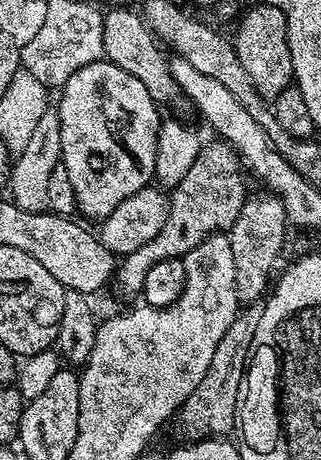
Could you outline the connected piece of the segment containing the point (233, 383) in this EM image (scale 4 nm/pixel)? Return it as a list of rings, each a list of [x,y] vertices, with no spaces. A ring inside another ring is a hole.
[[[253,302],[243,305],[237,311],[234,322],[230,322],[230,330],[222,334],[218,347],[214,350],[214,358],[210,358],[210,370],[206,370],[202,382],[198,382],[198,390],[186,398],[180,408],[180,432],[188,442],[209,438],[224,438],[231,428],[237,427],[236,409],[240,406],[240,393],[244,386],[244,373],[248,366],[248,358],[252,355],[254,330],[258,330],[258,322],[262,318],[263,303]]]

